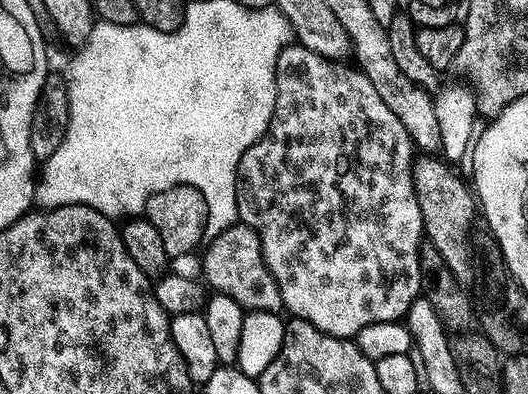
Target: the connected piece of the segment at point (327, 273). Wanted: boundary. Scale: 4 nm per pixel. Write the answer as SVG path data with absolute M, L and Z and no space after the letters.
M290 44L281 51L277 61L277 95L275 96L275 112L269 121L269 129L239 160L237 169L237 216L244 225L251 227L259 236L263 248L263 260L275 276L281 293L281 304L294 318L305 318L324 334L336 338L356 339L357 333L367 324L380 322L396 322L408 315L411 304L423 290L421 281L421 260L419 251L423 241L423 216L419 212L419 200L415 196L413 183L413 159L415 147L407 128L383 104L383 96L375 92L375 84L367 80L360 69L353 70L341 60L324 58L319 52L311 52L311 48L300 44Z

